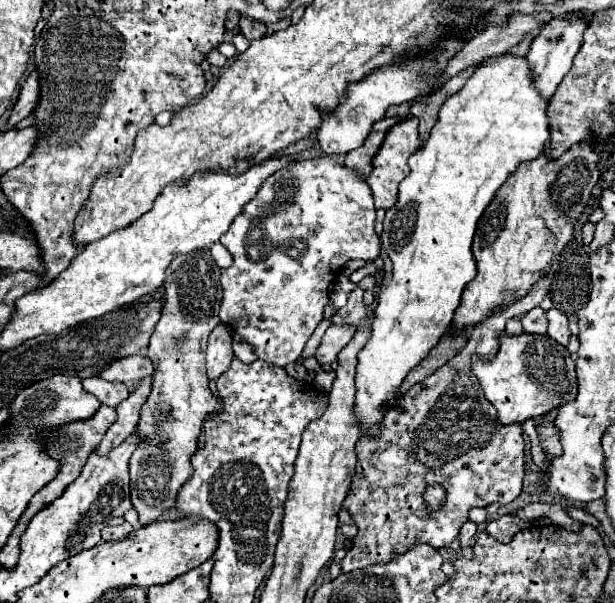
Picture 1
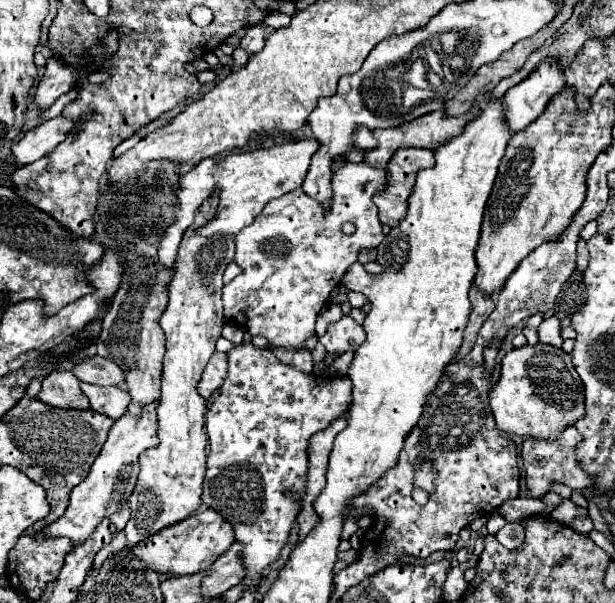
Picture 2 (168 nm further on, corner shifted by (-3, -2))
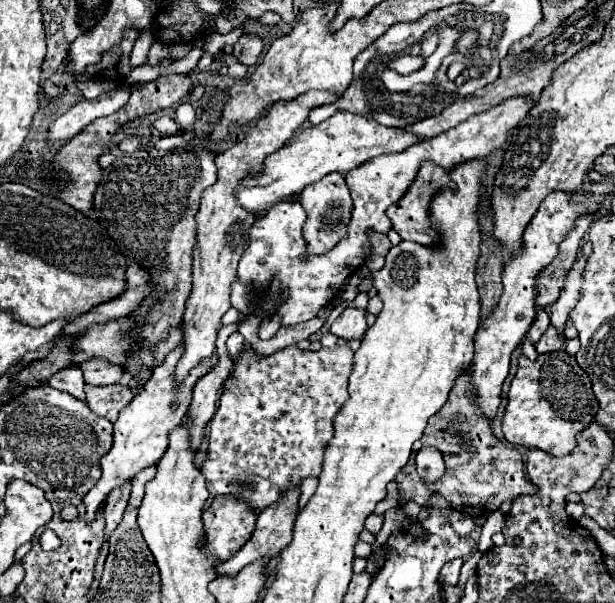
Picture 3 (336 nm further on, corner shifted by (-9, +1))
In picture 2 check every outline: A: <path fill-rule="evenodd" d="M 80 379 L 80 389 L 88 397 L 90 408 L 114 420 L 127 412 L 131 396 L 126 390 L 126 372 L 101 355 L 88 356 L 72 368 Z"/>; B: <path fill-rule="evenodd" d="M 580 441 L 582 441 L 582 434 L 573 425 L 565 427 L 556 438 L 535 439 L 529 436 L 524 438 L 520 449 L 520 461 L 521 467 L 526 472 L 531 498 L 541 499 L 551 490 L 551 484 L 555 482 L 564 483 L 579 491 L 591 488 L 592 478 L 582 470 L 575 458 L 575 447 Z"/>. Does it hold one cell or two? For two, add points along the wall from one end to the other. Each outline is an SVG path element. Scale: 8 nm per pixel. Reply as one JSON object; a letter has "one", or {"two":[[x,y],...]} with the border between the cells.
{"A":{"two":[[81,382],[116,385],[125,388]]},"B":"one"}

